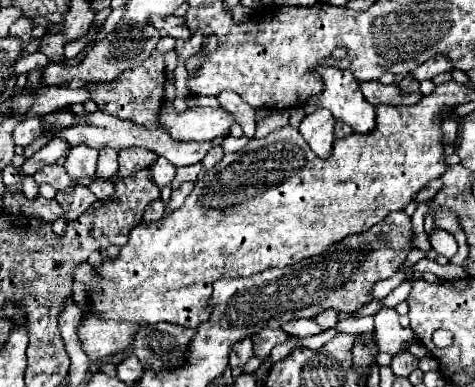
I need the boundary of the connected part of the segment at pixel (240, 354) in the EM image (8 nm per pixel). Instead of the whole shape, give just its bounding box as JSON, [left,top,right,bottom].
[229,336,253,366]

